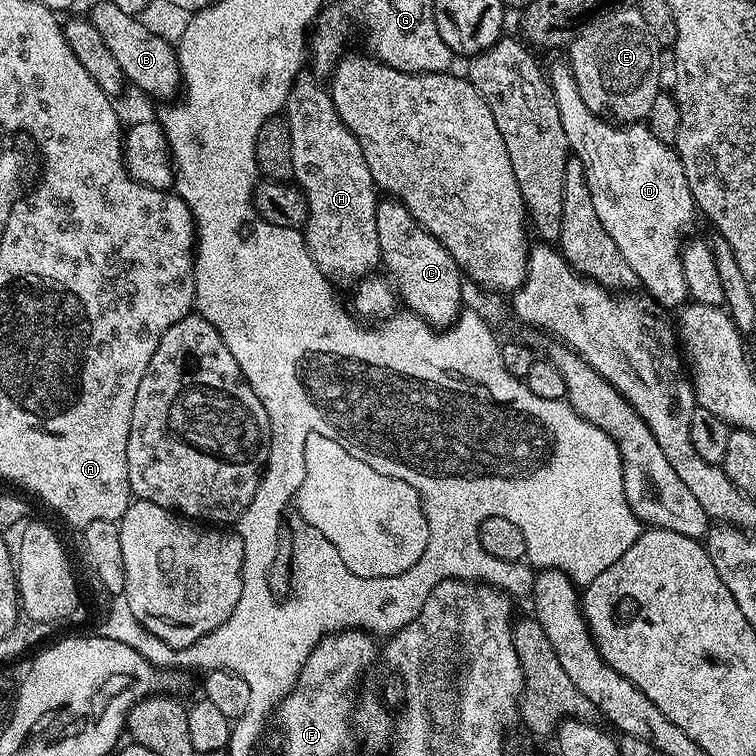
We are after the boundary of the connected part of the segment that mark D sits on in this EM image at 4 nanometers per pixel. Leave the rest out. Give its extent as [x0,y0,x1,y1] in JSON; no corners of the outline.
[550,63,698,309]

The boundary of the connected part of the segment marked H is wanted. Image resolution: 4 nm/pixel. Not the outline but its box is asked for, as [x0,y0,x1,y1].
[286,74,382,282]

